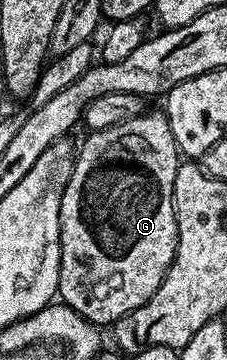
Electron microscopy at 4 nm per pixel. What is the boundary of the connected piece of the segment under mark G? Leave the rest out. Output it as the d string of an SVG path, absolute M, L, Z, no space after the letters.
M160 109L151 111L122 121L110 129L91 132L87 136L89 139L81 147L79 144L72 176L62 193L62 205L60 206L60 289L58 295L64 306L69 307L71 311L77 311L81 317L93 325L101 325L100 323L114 325L118 320L125 319L134 309L146 305L146 301L150 301L150 297L154 297L158 285L162 285L178 249L178 221L174 213L172 194L174 193L174 177L180 168L182 156L180 150L176 148L174 133L170 133L168 116Z

